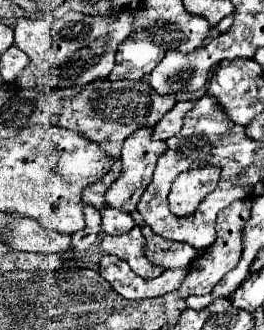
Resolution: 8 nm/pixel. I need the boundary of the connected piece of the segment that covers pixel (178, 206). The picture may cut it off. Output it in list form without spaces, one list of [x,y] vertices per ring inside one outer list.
[[[216,166],[192,168],[182,172],[172,184],[172,194],[168,196],[170,208],[178,216],[190,216],[220,182],[220,170]]]

